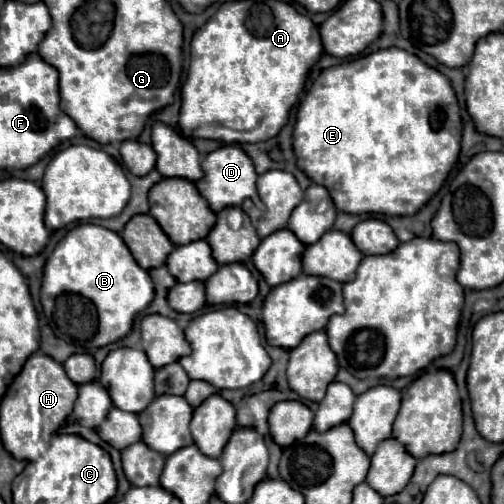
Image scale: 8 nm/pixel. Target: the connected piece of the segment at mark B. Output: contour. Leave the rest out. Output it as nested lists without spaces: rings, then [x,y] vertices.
[[[78,223],[55,247],[45,263],[41,305],[55,335],[71,345],[95,351],[123,339],[137,313],[153,301],[153,281],[137,265],[123,239],[105,227]]]

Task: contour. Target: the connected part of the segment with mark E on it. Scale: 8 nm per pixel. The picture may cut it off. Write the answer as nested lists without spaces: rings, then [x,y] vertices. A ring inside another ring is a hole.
[[[397,47],[325,69],[301,101],[293,129],[299,169],[329,191],[339,211],[355,215],[415,215],[441,189],[459,157],[459,143],[461,117],[449,79]]]

